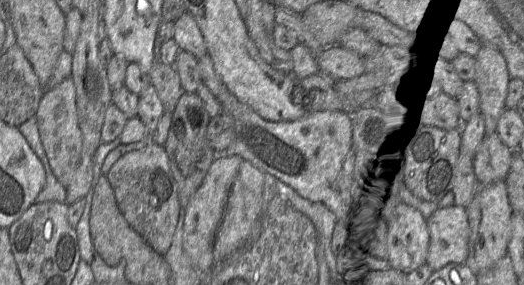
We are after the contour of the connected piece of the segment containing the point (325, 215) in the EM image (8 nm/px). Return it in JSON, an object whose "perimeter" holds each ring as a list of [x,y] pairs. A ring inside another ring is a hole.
{"perimeter":[[[284,182],[277,183],[277,194],[288,201],[297,211],[306,215],[314,224],[319,243],[323,246],[325,258],[328,263],[334,264],[334,222],[336,216],[321,202],[313,202],[303,198],[294,189]]]}

